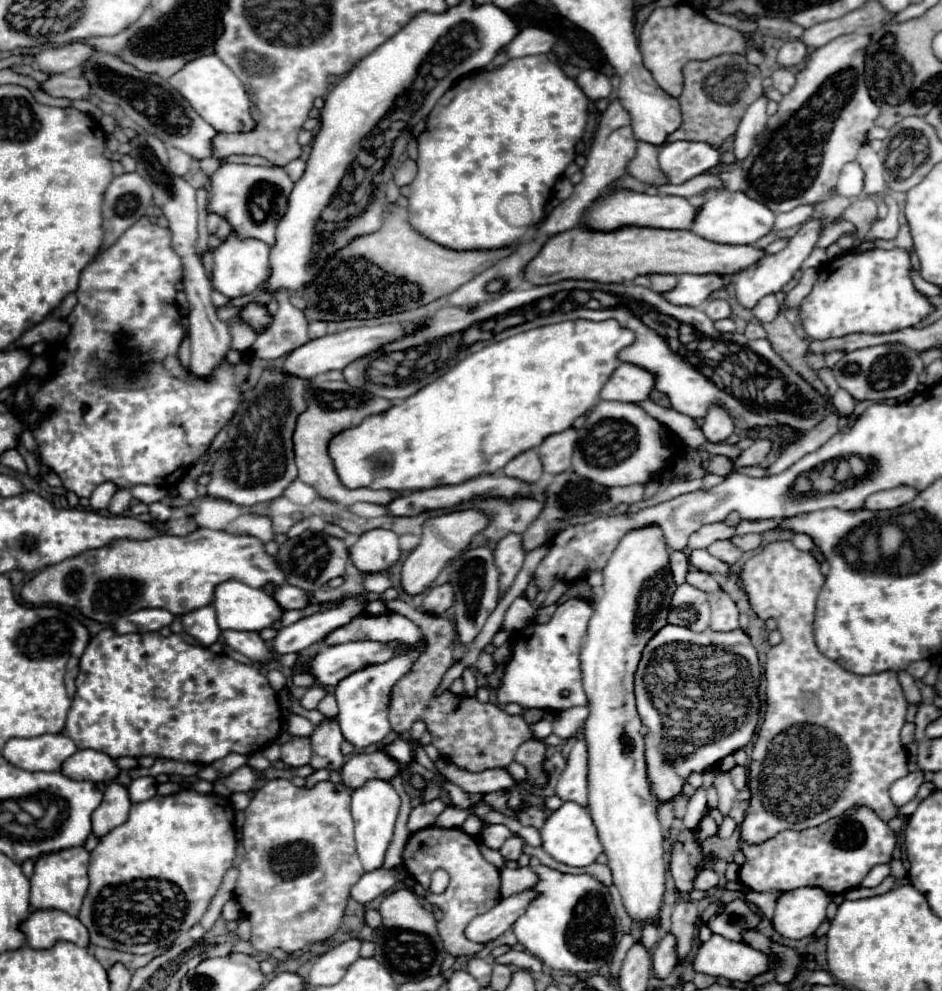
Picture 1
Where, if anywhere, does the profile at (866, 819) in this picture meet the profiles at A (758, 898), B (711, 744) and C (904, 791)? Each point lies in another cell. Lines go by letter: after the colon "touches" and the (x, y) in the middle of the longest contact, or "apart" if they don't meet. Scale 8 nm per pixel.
A: touches (766, 891)
B: apart
C: apart

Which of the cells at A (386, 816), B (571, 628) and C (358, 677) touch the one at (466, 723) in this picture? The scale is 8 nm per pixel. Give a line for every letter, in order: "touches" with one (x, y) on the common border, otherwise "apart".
A: apart
B: touches (498, 703)
C: touches (396, 682)

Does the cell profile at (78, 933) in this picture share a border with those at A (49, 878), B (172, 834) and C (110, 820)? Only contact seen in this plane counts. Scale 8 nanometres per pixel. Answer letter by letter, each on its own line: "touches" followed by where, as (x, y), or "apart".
A: touches (57, 909)
B: touches (86, 928)
C: apart

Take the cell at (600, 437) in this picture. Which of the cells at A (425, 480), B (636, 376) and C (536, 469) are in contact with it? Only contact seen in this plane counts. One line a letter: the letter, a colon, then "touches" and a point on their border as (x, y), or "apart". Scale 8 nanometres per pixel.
A: touches (593, 407)
B: touches (618, 400)
C: apart

